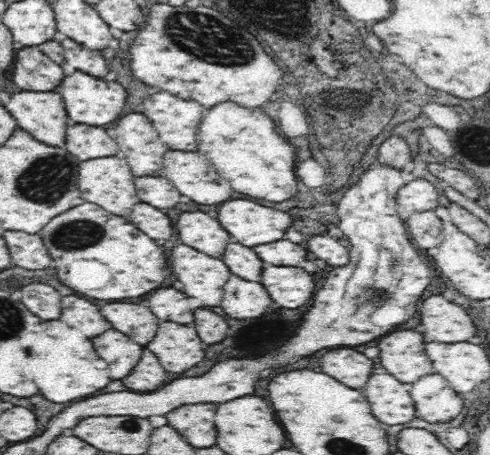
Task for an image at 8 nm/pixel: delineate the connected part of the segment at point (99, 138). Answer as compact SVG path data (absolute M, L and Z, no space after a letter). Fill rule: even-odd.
M84 123L68 125L64 149L74 157L78 157L80 161L102 159L102 157L112 157L120 153L116 139L108 135L106 127L92 127Z

